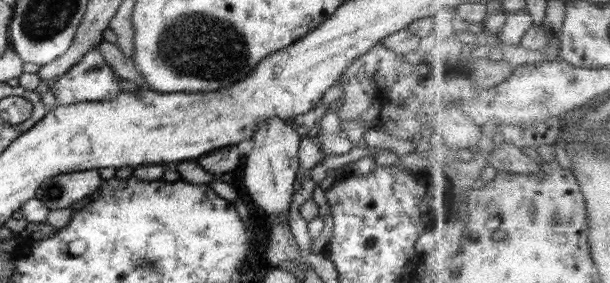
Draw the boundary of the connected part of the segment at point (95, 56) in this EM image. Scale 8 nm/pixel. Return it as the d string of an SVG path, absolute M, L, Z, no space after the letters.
M99 46L89 48L79 64L71 66L67 74L55 80L52 91L57 105L67 106L79 102L106 102L121 93L117 74L103 58Z

